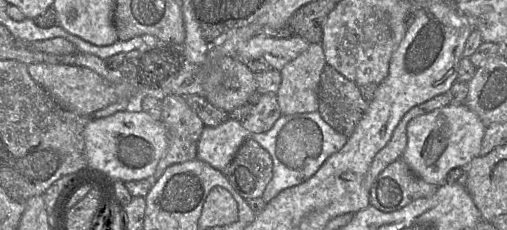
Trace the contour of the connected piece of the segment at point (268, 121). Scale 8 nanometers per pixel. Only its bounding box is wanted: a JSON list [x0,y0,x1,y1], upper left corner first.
[241,93,281,134]

